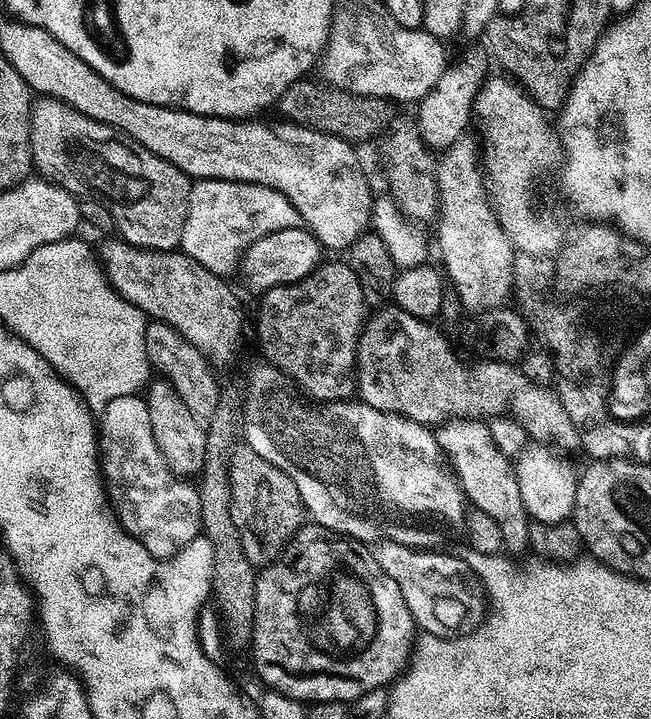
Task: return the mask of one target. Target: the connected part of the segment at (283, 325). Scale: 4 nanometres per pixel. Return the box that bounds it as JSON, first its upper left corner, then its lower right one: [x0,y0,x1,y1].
[256,262,366,401]

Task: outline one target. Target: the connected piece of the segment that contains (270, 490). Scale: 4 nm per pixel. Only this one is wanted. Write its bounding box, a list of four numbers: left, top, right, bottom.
[228,446,306,566]

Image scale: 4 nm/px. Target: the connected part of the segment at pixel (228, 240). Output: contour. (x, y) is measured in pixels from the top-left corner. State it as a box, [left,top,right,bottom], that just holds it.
[180,180,301,277]

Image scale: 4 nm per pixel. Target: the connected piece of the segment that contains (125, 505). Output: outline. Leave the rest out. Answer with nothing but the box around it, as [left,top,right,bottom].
[98,394,201,560]

